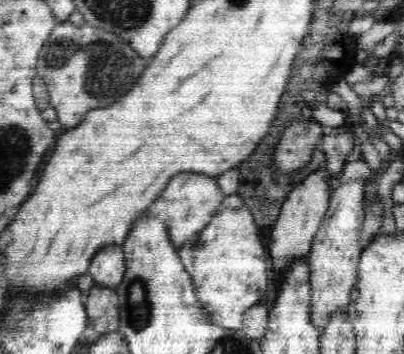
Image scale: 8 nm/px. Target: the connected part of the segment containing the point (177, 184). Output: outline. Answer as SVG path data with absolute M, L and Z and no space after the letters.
M189 172L172 176L166 186L167 188L163 189L159 200L156 200L155 204L151 204L147 214L153 217L163 214L163 217L167 217L167 232L174 247L178 249L187 240L196 237L195 232L201 232L211 222L211 216L215 216L215 210L221 206L226 194L217 188L215 178L201 176L201 174L189 174Z

